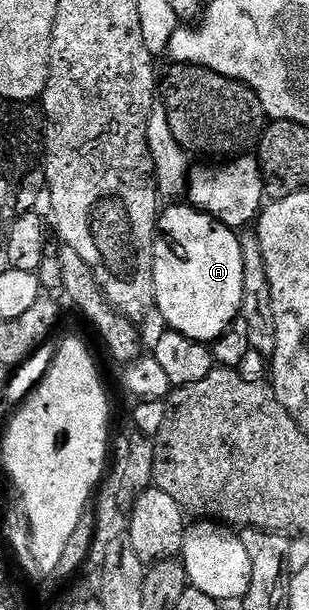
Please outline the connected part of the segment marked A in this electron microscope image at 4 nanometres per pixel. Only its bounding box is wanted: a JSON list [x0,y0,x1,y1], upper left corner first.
[153,203,245,343]

